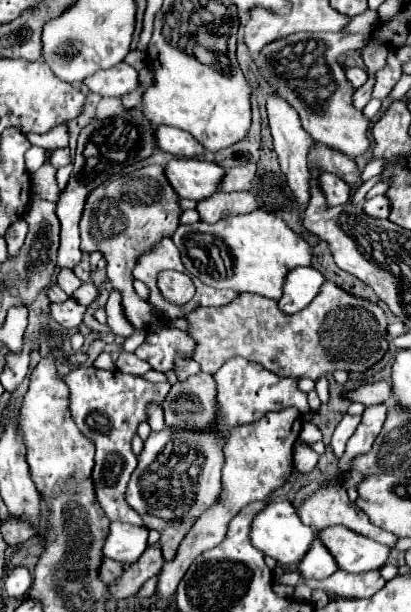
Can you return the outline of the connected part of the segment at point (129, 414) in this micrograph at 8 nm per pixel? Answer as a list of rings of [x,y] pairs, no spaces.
[[[78,367],[62,375],[62,381],[70,389],[70,413],[84,437],[96,445],[96,465],[92,471],[92,483],[96,501],[104,509],[110,521],[124,521],[142,527],[140,515],[126,503],[126,483],[136,469],[136,455],[130,441],[136,435],[138,423],[146,417],[146,405],[150,401],[162,403],[170,383],[148,383],[142,377],[126,375],[122,371],[102,371],[96,367]]]

